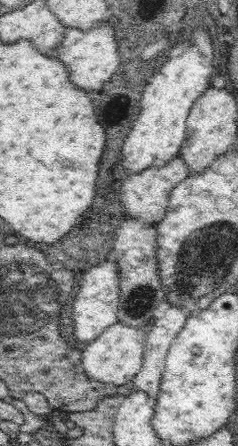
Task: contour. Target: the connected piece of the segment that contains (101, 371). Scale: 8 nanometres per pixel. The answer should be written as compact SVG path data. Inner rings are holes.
M117 320L104 327L104 330L87 343L81 346L82 365L87 376L99 382L111 383L117 387L131 382L137 371L140 370L144 357L146 332L141 326Z

